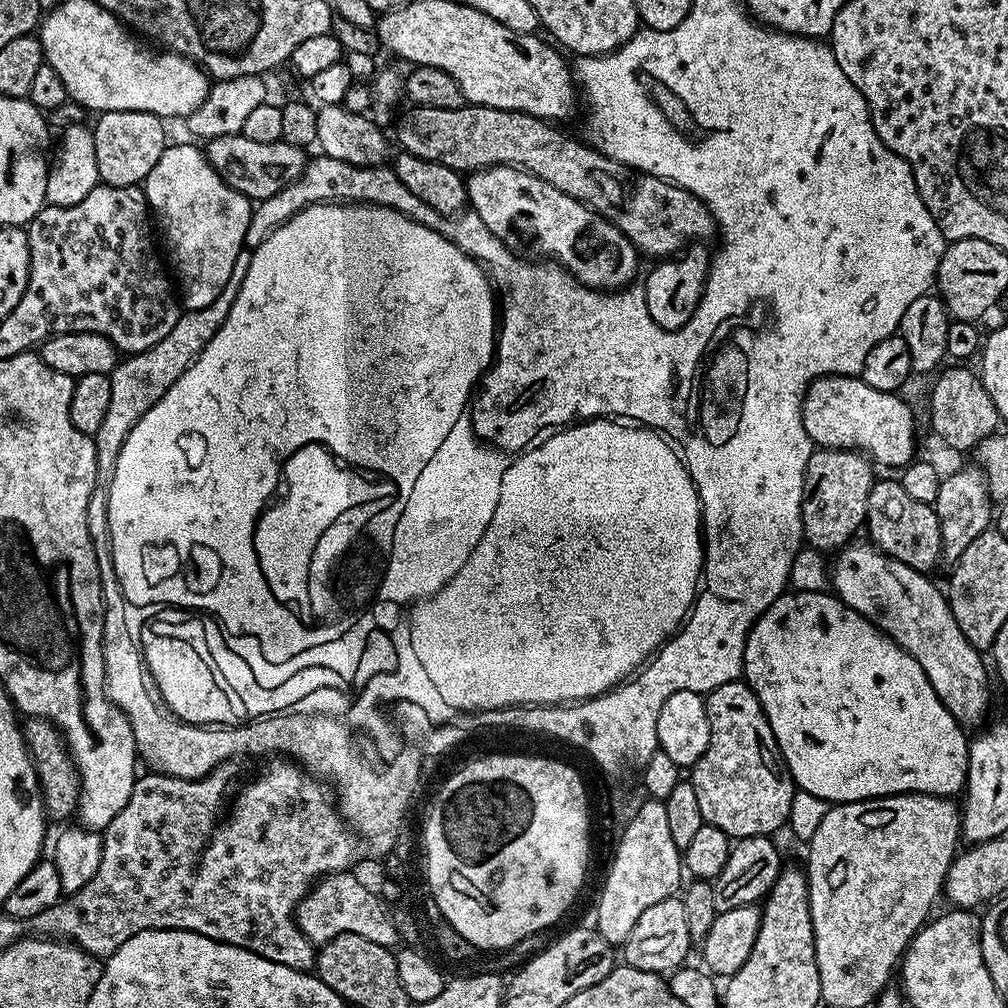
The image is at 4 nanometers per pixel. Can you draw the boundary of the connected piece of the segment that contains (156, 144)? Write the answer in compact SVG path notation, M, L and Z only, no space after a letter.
M138 110L101 112L95 117L96 126L91 129L94 138L95 157L99 179L110 186L139 185L154 170L154 162L162 158L165 121L159 116Z

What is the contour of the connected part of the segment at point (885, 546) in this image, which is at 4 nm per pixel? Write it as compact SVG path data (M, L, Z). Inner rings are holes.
M877 479L870 490L866 506L867 539L879 551L893 556L898 562L909 564L914 570L925 574L942 560L942 530L935 507L926 502L918 502L902 490L899 479Z

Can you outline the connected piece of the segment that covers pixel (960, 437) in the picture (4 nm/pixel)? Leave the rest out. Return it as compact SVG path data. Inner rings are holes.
M968 366L952 367L956 368L945 367L935 377L937 380L932 384L932 397L928 400L928 416L932 419L932 428L937 438L946 447L956 452L971 453L1001 427L1000 415L994 406L994 398L990 398L979 375L973 369L971 372Z

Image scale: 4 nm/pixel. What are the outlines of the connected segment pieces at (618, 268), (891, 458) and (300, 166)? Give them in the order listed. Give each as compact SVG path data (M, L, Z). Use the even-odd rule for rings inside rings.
M495 164L471 173L467 177L466 187L471 211L486 222L486 230L490 230L496 238L502 238L510 251L525 258L551 258L588 288L619 290L633 283L631 280L636 276L638 253L630 238L626 238L622 230L618 230L587 204L570 198L570 194L562 194L558 186L550 186L550 182L538 178L525 168L515 168L513 164Z
M822 376L808 385L808 391L804 394L802 422L806 426L806 434L810 434L813 445L820 448L850 448L863 452L877 465L889 464L893 470L898 470L905 464L911 464L917 455L916 416L912 413L911 406L902 397L903 395L895 392L874 390L874 386L870 386L863 378Z
M242 135L219 136L207 141L206 155L216 173L234 190L253 202L259 202L278 194L290 182L302 174L306 163L305 149L290 146L285 140L278 142L253 142Z

